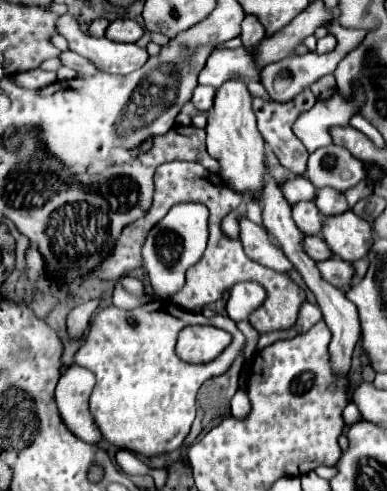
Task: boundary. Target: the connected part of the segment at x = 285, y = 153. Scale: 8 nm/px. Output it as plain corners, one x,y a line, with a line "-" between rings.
305,89
303,93
299,93
295,99
291,99
291,101
285,103
285,105
281,105
281,103
267,103
267,101
263,101
263,99
259,99
259,97
253,99
253,111
255,111
255,115
257,115
259,133
263,135
263,139
267,141
267,145
273,149
273,153
277,155
277,159
281,161
281,165
287,167
293,175
305,175
309,153
307,153
307,149
303,147
303,143
295,137
295,133
293,133
291,127
293,127
297,115
299,115
301,111
311,109
313,103
315,103
315,95
313,95
309,89

